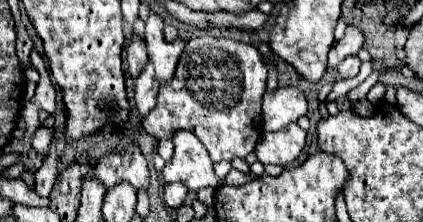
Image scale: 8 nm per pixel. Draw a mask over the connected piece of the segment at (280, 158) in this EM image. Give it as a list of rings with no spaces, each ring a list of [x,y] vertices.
[[[291,123],[275,133],[263,133],[255,147],[257,159],[261,163],[275,163],[275,165],[293,163],[303,151],[305,139],[307,133],[297,123]]]

